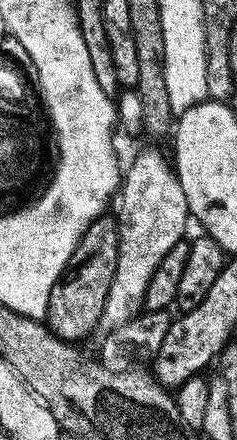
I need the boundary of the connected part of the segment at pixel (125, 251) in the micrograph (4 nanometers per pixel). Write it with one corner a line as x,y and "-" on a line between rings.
156,148
140,151
125,169
120,186
120,208
118,219
118,256
116,276
109,286
108,300
105,302
103,317
111,321
128,320
142,306
144,292
152,272
160,260
172,251
176,243
183,241
186,222
190,218
188,200
184,188
180,188
178,172
169,157

